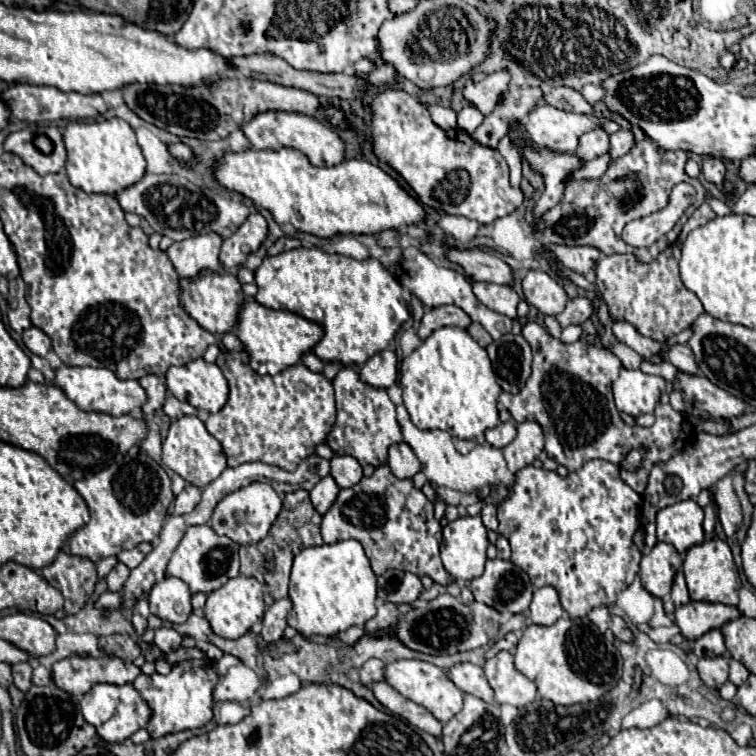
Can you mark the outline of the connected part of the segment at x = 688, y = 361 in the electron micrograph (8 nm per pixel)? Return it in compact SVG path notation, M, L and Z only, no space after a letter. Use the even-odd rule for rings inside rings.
M674 344L670 348L662 348L658 354L662 354L664 360L668 360L670 364L674 364L678 370L682 370L686 374L698 372L698 366L694 362L694 354L686 344Z

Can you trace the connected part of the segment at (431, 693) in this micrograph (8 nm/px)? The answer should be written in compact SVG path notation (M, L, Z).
M398 660L386 666L386 676L388 684L396 688L404 698L422 704L426 710L430 710L440 722L448 722L454 714L462 710L462 692L446 678L446 672L438 668L432 662L422 662L422 660Z

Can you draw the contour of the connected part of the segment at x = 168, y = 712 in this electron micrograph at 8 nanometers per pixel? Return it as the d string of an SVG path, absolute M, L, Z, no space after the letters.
M192 660L192 662L188 662L188 666L186 666L186 662L174 664L170 674L166 674L166 676L158 674L158 672L154 672L152 676L140 674L134 680L134 688L142 694L142 698L152 708L152 718L146 726L150 736L160 738L166 734L192 730L192 728L200 728L200 726L208 724L214 716L212 714L212 690L216 686L216 682L218 682L218 672L216 672L214 664L210 664L206 660Z

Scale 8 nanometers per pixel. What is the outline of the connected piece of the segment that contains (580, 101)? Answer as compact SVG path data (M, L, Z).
M566 86L548 90L544 94L544 100L550 106L562 108L566 112L576 112L576 114L592 114L594 112L594 106L590 102L586 102L586 98L582 98L582 94L578 90L566 88Z

